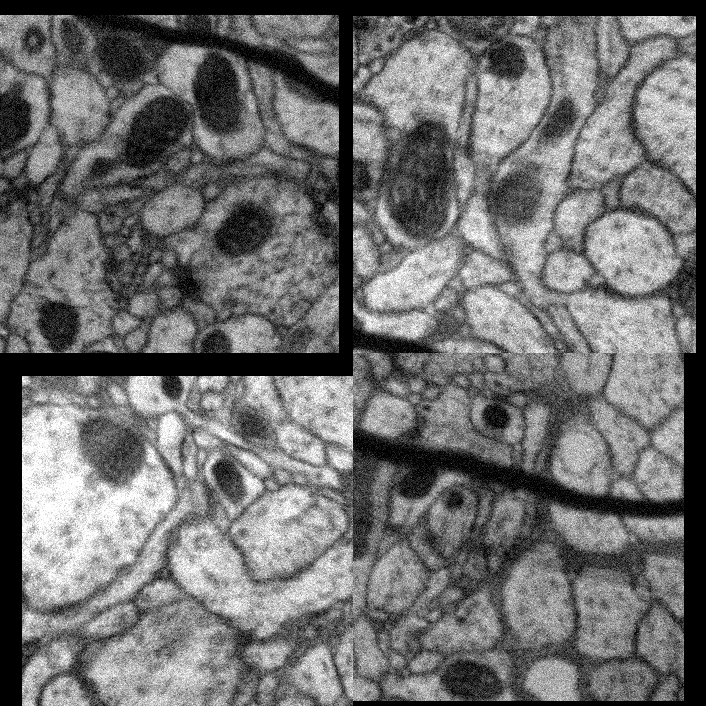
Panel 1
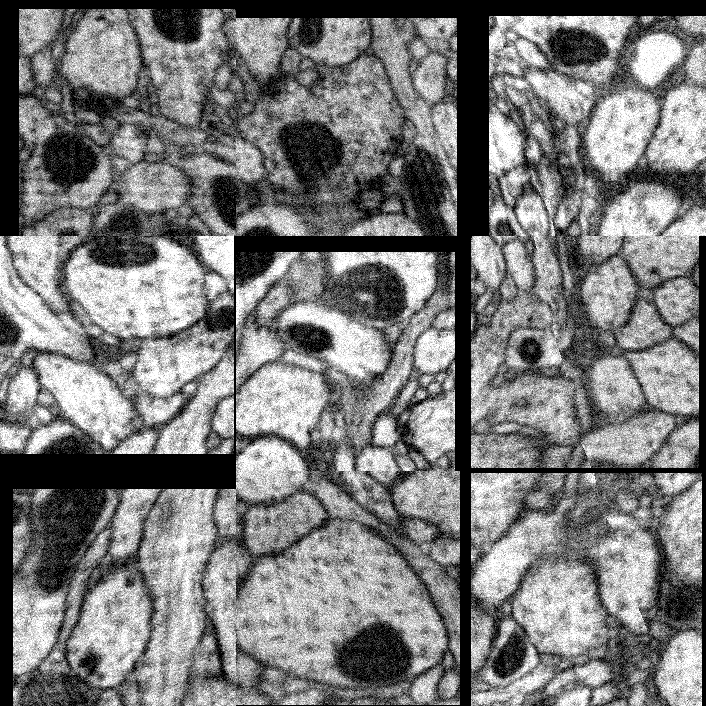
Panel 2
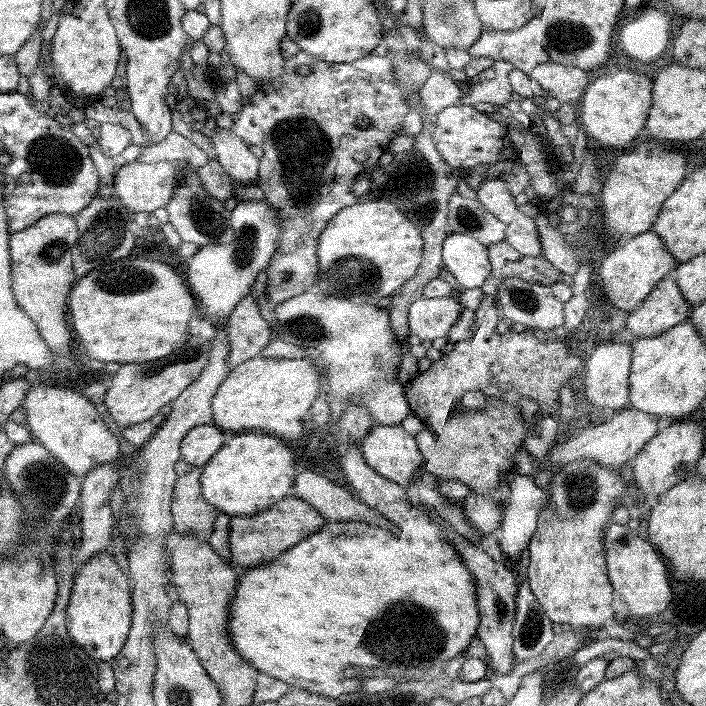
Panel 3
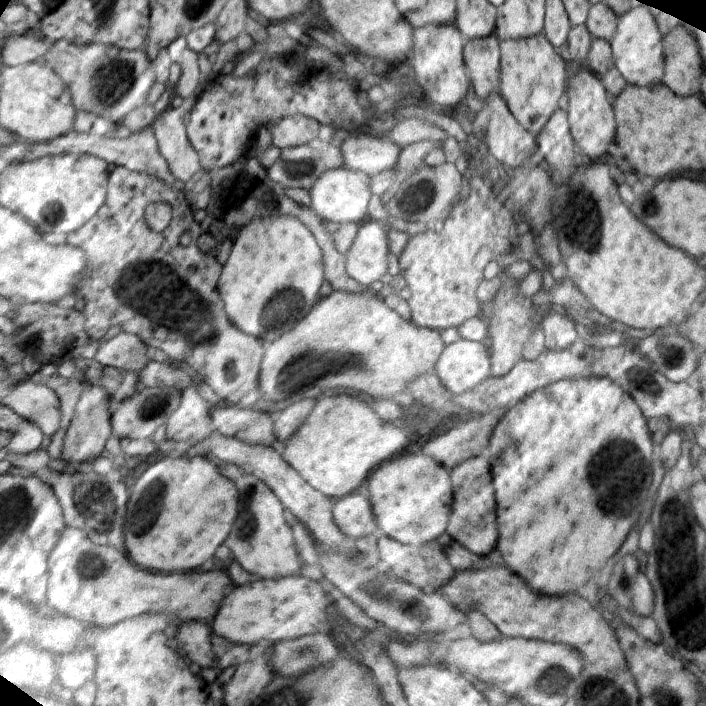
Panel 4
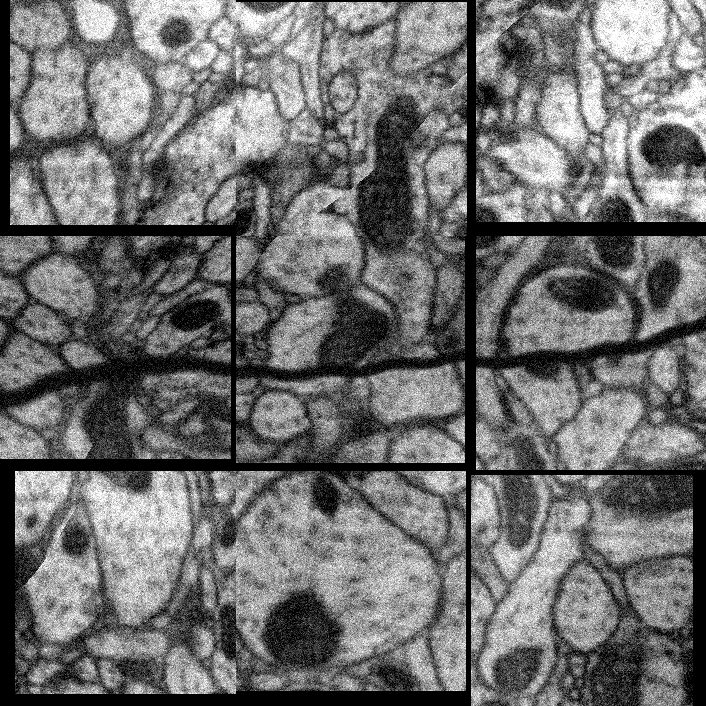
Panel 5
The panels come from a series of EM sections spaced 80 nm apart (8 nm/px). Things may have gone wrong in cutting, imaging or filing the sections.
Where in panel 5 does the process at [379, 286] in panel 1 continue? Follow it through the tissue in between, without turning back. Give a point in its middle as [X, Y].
[594, 439]

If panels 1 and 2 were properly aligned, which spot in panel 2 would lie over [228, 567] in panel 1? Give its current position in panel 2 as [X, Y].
[515, 581]

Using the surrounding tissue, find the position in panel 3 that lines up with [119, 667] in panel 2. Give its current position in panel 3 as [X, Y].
[113, 638]

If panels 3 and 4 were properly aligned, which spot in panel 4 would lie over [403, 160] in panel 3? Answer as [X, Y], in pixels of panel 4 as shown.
[212, 197]

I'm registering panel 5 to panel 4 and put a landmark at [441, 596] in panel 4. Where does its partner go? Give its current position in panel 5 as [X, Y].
[493, 544]

